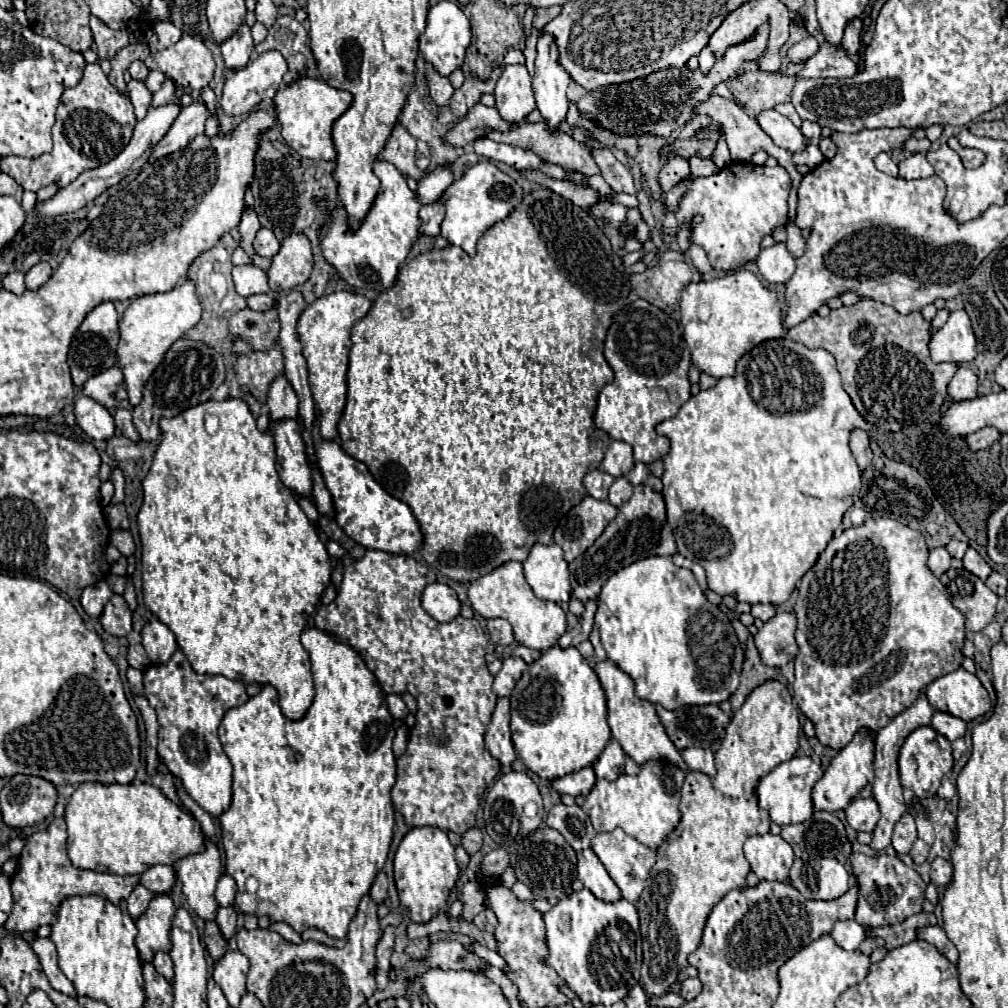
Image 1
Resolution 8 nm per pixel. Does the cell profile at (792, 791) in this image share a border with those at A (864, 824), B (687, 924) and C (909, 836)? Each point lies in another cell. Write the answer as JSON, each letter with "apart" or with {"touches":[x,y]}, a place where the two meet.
{"A":"apart","B":{"touches":[759,782]},"C":"apart"}

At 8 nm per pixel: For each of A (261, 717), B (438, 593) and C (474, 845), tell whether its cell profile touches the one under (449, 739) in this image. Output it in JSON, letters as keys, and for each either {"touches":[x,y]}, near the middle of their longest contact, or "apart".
{"A":{"touches":[359,653]},"B":{"touches":[427,612]},"C":{"touches":[467,829]}}

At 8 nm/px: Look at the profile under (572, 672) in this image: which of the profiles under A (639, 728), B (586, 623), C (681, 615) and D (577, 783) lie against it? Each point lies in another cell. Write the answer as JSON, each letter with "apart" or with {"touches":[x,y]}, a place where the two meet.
{"A":{"touches":[605,698]},"B":{"touches":[565,647]},"C":"apart","D":{"touches":[572,771]}}

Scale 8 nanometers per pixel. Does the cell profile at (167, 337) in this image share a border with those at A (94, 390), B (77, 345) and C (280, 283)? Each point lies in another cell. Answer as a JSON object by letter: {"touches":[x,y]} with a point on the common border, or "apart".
{"A":{"touches":[123,380]},"B":{"touches":[117,342]},"C":"apart"}

